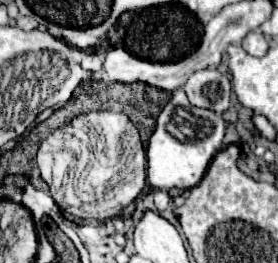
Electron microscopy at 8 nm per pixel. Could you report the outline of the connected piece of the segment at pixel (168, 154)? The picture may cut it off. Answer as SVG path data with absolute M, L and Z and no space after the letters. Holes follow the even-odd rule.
M177 90L173 92L169 104L161 110L161 114L157 116L157 126L153 130L153 134L149 136L149 144L147 144L147 182L153 186L153 188L165 188L165 190L171 190L171 188L193 188L205 174L209 162L213 160L213 156L217 154L217 150L221 148L221 140L223 140L223 134L225 134L225 128L227 124L223 122L223 118L219 114L213 114L211 110L201 110L201 108L193 108L187 100L187 94L183 90ZM177 106L183 106L187 108L189 112L193 112L195 116L203 118L203 120L209 120L211 124L211 134L205 136L203 140L197 140L197 142L179 142L177 138L173 138L167 130L165 130L165 124L171 120L171 112L173 108Z

